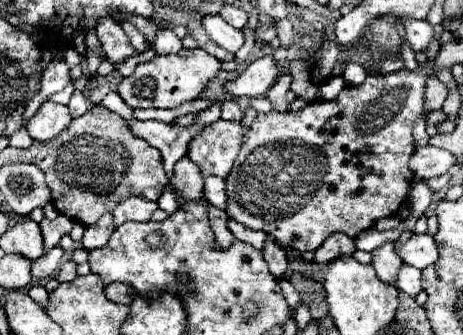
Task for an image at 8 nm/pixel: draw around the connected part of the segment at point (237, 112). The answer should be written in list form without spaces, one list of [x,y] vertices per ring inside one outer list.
[[[234,99],[222,103],[222,119],[224,121],[240,121],[242,119],[242,109]]]

